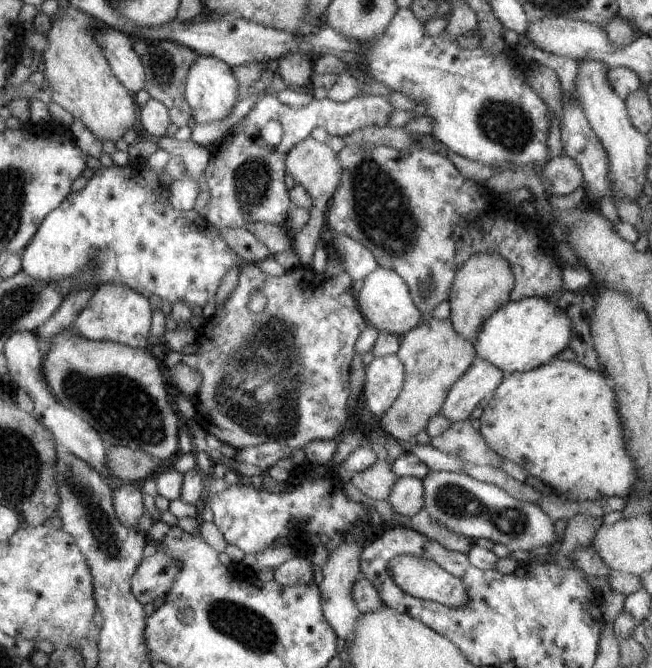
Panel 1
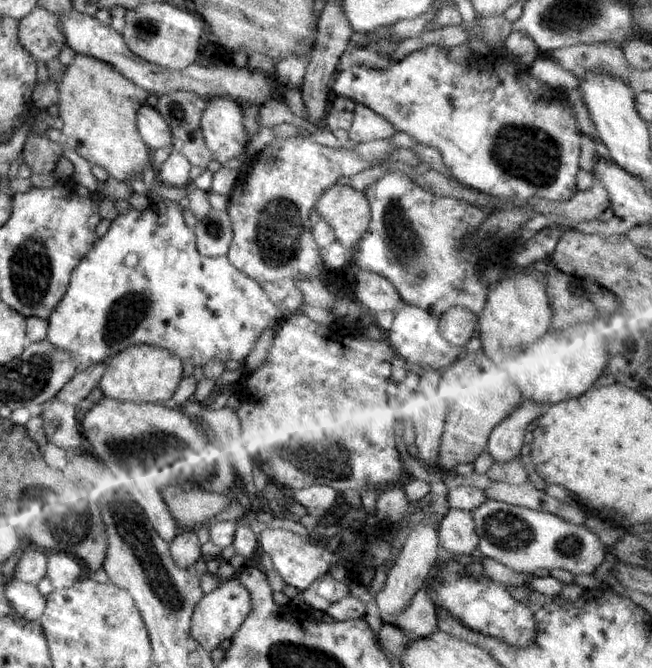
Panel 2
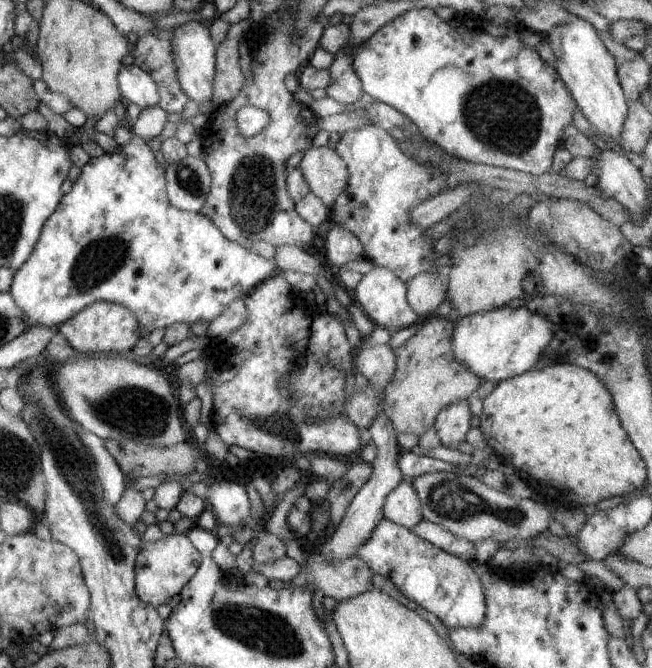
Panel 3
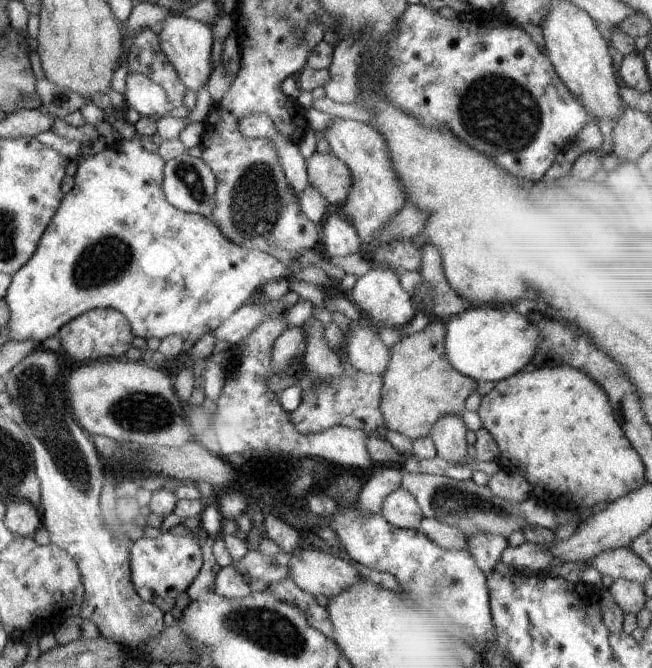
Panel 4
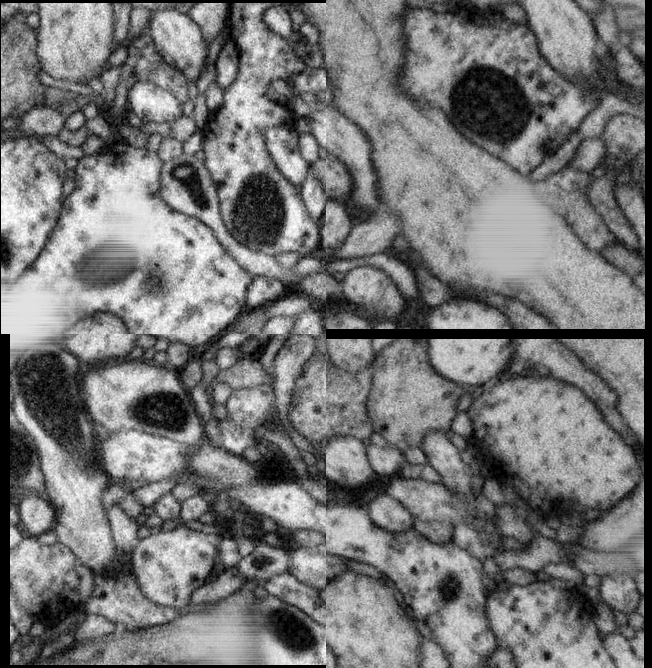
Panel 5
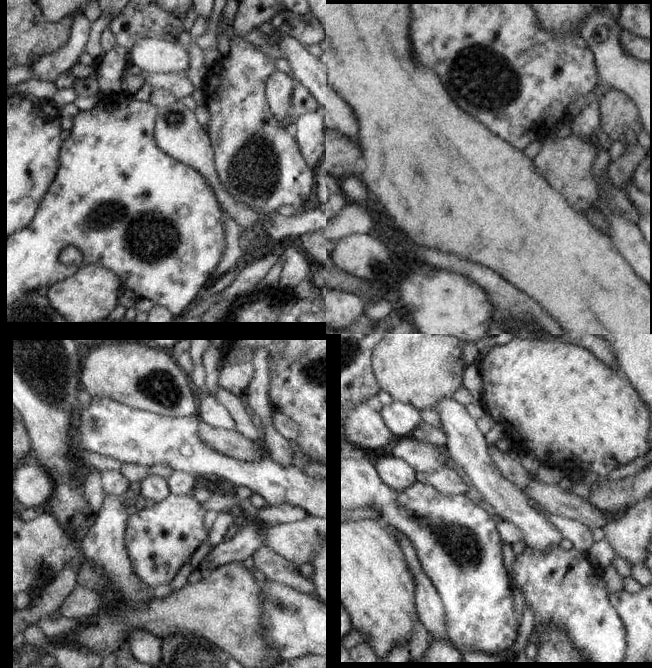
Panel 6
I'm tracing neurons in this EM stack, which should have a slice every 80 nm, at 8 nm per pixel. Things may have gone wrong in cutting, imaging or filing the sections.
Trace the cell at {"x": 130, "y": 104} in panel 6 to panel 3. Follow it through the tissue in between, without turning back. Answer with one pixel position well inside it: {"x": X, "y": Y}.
{"x": 117, "y": 238}

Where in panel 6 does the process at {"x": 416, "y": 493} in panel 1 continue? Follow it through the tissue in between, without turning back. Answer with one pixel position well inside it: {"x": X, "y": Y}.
{"x": 395, "y": 472}

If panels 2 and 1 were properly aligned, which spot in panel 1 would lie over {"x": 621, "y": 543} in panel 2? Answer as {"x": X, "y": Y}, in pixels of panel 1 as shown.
{"x": 566, "y": 519}

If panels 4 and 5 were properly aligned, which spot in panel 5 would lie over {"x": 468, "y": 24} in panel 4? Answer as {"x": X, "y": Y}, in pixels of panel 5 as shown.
{"x": 461, "y": 19}

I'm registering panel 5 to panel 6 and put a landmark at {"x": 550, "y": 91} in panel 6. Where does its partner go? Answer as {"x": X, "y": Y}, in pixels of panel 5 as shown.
{"x": 555, "y": 115}

